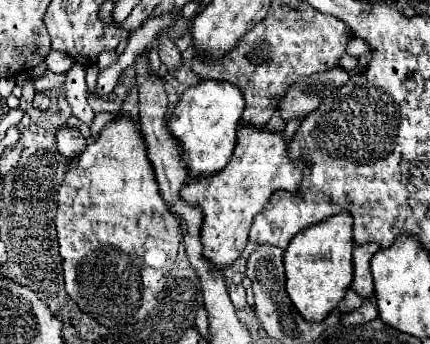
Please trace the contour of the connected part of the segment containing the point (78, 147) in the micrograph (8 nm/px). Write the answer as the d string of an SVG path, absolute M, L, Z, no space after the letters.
M63 127L57 131L57 147L61 155L65 155L67 159L75 159L85 149L85 139L79 129Z

